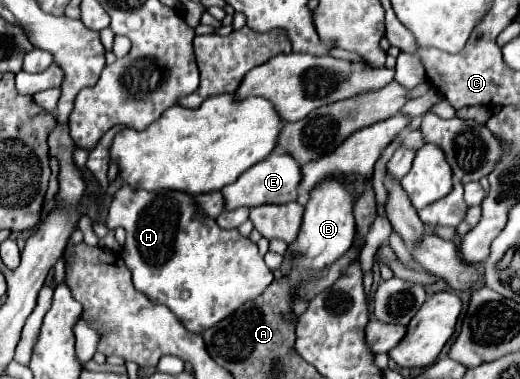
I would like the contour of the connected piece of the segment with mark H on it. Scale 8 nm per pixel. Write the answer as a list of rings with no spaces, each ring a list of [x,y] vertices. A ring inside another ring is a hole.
[[[122,185],[114,195],[114,201],[106,219],[108,228],[124,227],[124,263],[132,273],[134,287],[148,295],[152,303],[166,305],[180,323],[190,333],[202,333],[224,317],[232,315],[240,305],[258,297],[274,281],[272,273],[264,265],[264,259],[258,255],[256,243],[248,237],[242,237],[236,229],[224,231],[216,225],[214,219],[208,219],[200,209],[192,205],[192,197],[178,191],[134,191],[128,185]]]

